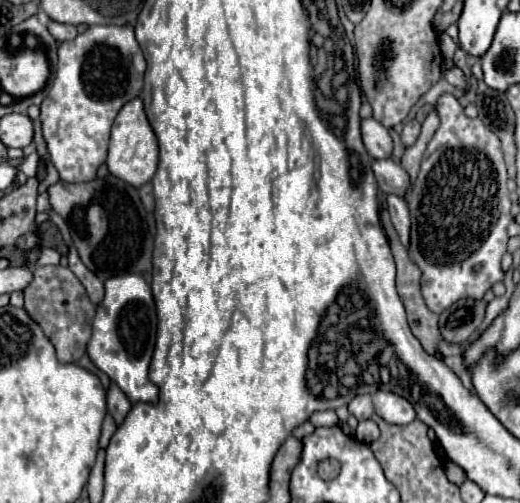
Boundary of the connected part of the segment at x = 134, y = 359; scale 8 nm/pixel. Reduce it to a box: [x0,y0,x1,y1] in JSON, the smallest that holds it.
[87,276,159,404]

